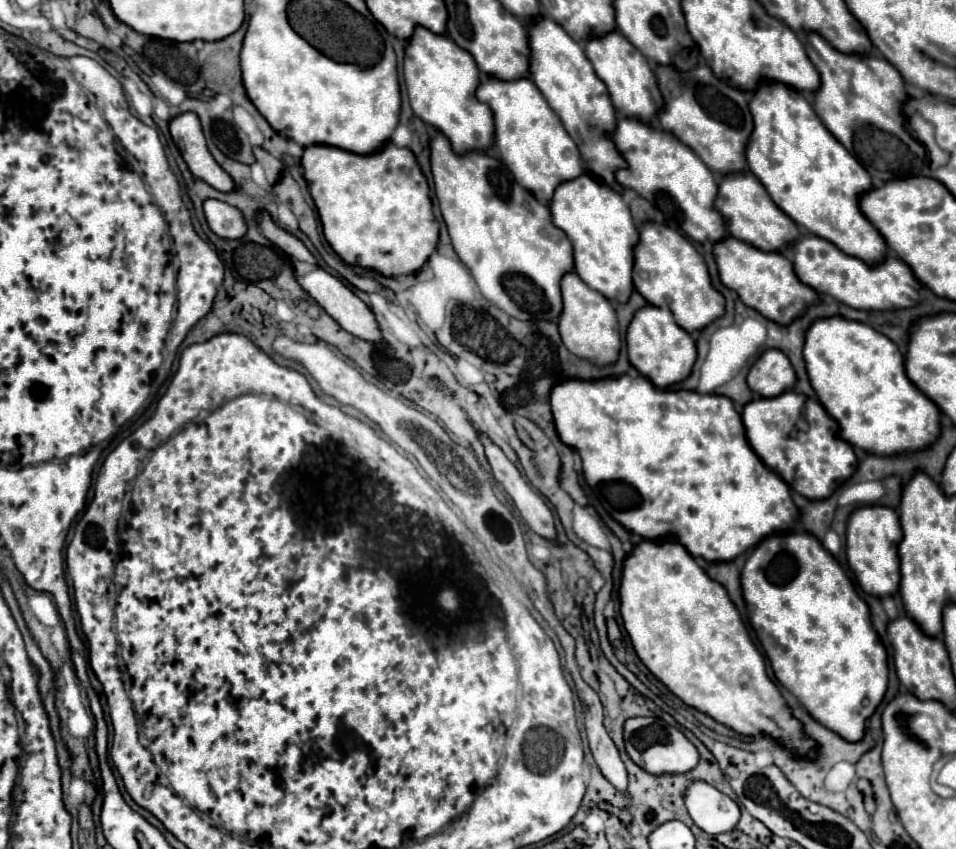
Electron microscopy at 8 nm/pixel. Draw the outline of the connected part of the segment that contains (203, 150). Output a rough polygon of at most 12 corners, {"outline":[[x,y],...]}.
{"outline":[[193,112],[173,118],[169,130],[193,176],[219,192],[233,178],[209,154]]}

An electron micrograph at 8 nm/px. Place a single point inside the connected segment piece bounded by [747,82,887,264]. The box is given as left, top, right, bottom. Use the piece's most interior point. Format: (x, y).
(810, 176)

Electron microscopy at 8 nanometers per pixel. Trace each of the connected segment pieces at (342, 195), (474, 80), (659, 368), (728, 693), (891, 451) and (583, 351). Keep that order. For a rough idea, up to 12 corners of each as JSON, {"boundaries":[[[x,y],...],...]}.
{"boundaries":[[[409,148],[301,164],[347,264],[417,274],[439,242]],[[415,28],[405,50],[413,112],[455,154],[489,150],[481,72],[449,36]],[[645,306],[629,362],[657,388],[685,380],[695,340],[671,310]],[[679,542],[623,564],[623,626],[687,706],[811,754],[727,590]],[[815,320],[803,354],[841,438],[925,450],[939,408],[871,326]],[[575,272],[563,276],[559,332],[595,366],[615,364],[611,302]]]}

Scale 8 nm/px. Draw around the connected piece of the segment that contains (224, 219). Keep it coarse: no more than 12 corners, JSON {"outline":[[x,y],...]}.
{"outline":[[205,200],[209,228],[221,238],[243,238],[243,214],[221,202]]}

